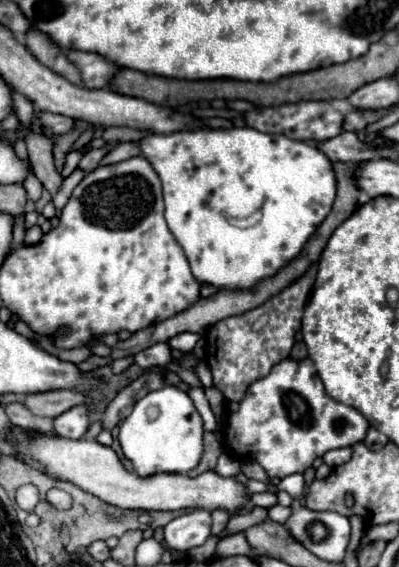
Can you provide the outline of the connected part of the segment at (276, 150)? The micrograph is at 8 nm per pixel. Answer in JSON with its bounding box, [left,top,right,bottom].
[139,128,337,288]

